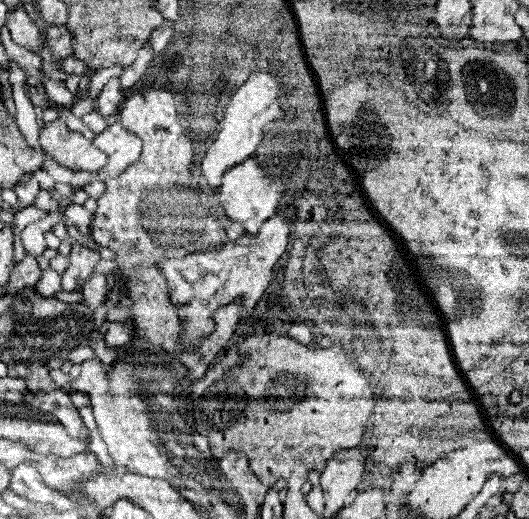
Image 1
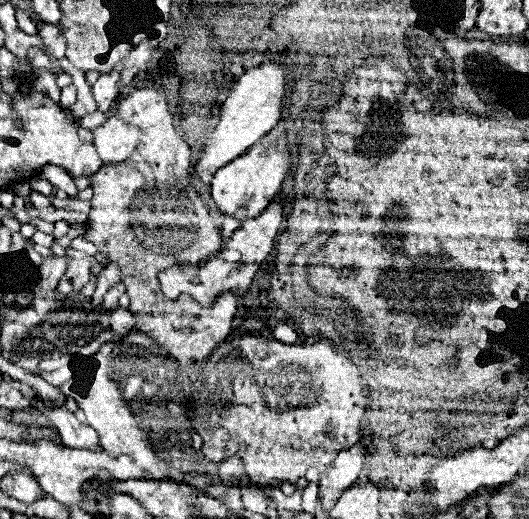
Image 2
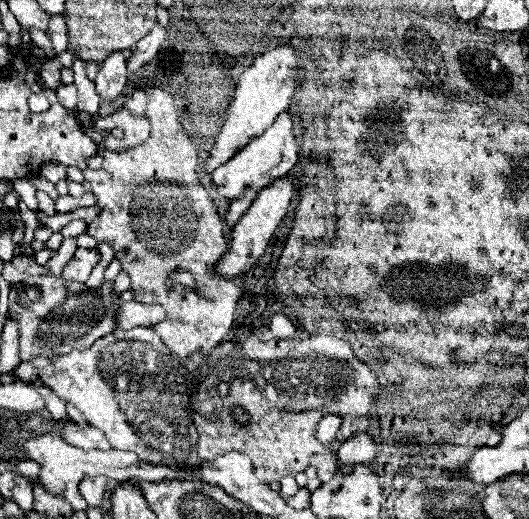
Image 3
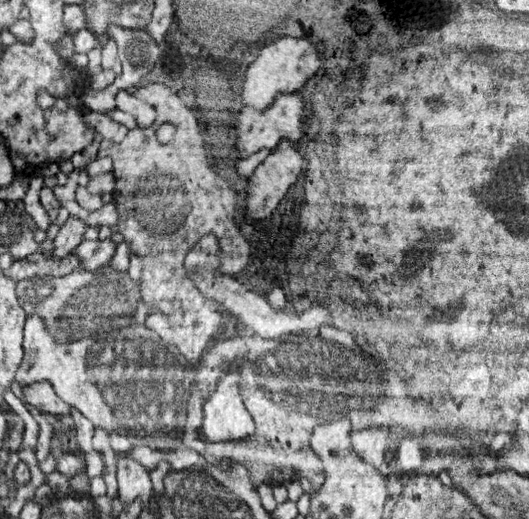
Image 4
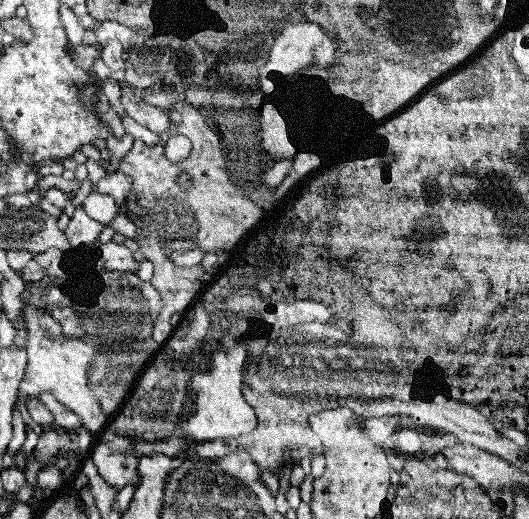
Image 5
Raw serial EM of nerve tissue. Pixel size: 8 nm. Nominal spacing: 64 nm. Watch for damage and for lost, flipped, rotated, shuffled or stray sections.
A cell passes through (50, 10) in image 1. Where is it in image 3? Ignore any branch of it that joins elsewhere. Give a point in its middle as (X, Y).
(52, 0)

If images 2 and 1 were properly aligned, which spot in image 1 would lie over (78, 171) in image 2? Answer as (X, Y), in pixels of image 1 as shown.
(86, 167)

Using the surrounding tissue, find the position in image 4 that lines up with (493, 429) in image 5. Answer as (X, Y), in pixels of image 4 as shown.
(491, 435)

